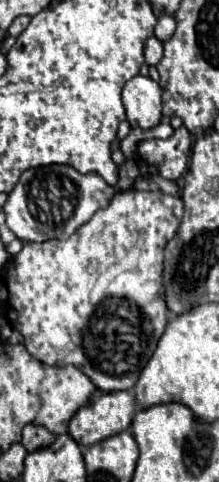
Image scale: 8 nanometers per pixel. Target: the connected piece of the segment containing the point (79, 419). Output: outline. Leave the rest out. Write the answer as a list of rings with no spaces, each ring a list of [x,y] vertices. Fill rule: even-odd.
[[[94,392],[90,402],[70,420],[68,434],[82,446],[92,446],[112,434],[124,432],[136,414],[130,392]]]

